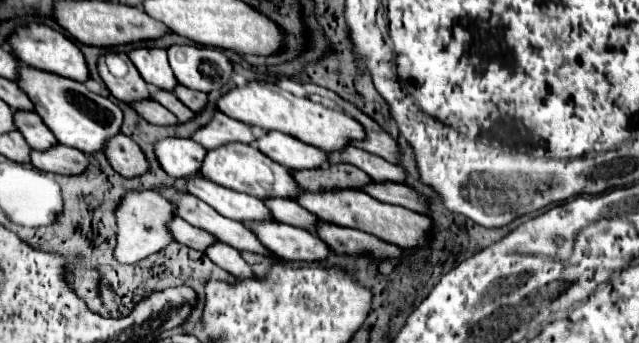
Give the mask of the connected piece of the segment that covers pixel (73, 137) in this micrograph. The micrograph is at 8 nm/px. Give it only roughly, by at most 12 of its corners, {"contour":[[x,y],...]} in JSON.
{"contour":[[21,66],[19,86],[57,140],[103,152],[121,108],[87,86]]}

